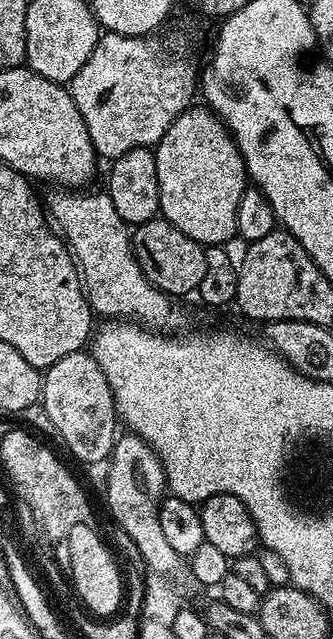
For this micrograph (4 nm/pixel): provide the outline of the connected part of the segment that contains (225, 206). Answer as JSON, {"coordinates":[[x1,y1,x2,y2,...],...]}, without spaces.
{"coordinates":[[190,106,163,134,155,146,157,153,157,173,159,174,160,215,169,220,187,238,202,246,225,246,229,239,237,236,237,215,239,198,243,198,247,187,247,173,241,152,233,135,225,129,225,124,208,107]]}

